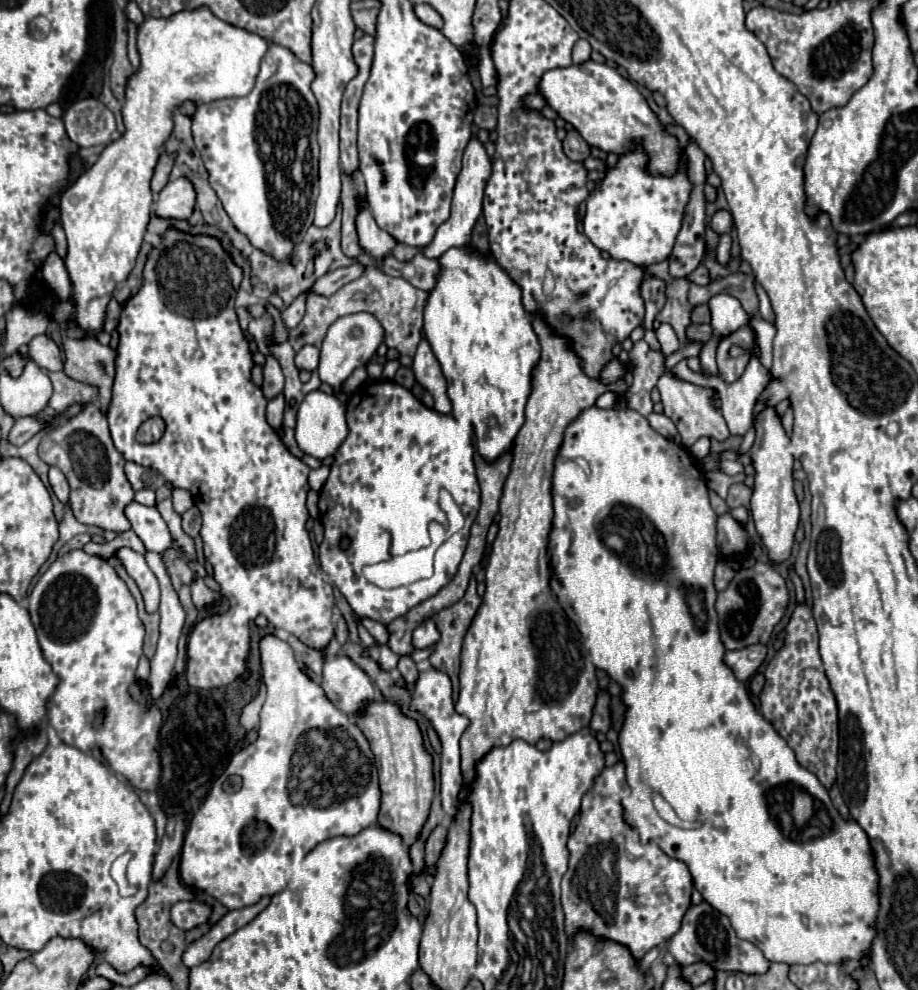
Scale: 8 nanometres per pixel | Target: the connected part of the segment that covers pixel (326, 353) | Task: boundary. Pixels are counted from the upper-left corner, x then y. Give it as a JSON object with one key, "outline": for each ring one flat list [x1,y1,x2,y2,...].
{"outline":[[354,313,354,315,344,315,340,317,326,333,324,337,324,345,320,349,320,365,318,365,318,373,320,373,320,381,328,383,334,387,334,393,340,401,348,401,348,395,340,393,340,385,350,377,350,373,360,367,366,365,374,355,378,345,384,341,384,329,380,325,380,321,372,315,372,313]]}

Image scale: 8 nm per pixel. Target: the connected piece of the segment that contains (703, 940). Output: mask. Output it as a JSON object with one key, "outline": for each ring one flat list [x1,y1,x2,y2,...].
{"outline":[[702,901,698,905,690,905,684,913,682,925,672,935,672,947,668,939,668,951,674,955,674,959,680,965,692,965,696,961,706,961,716,971,740,971,740,973,764,973,770,965,770,961,764,957,764,953,746,939,738,939,728,917,716,911,710,903]]}

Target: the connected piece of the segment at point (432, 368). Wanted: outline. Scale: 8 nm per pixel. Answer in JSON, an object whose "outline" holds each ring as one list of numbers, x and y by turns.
{"outline":[[422,339,420,345,418,345,412,369,414,369,416,381,432,395,434,409,440,411,440,413,450,413,452,405,450,405,448,395,446,395,446,379,442,375,440,363,434,357,434,353,432,353,426,339]]}

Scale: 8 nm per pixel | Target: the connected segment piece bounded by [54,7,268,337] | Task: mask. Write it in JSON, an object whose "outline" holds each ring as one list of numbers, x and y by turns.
{"outline":[[198,7,192,11,178,11,168,19,144,17,144,23,138,25,136,47,140,55,140,67,128,77,126,97,122,105,122,119,126,129,116,141,106,145,98,161,90,169,86,169,78,177,78,181,70,189,66,189,66,193,60,199,62,227,68,237,66,269,74,285,76,307,70,301,62,301,54,311,54,321,68,323,74,319,80,327,90,331,90,337,102,331,106,303,110,301,116,283,124,281,136,263,142,245,142,235,146,231,152,201,154,201,150,191,150,179,160,157,160,147,168,141,172,133,174,127,172,113,184,101,194,101,198,105,206,101,210,103,216,99,248,95,254,87,260,61,268,49,268,43,256,33,244,31,242,27,234,27,218,19,216,15,212,15,212,11,208,11,208,7]]}

